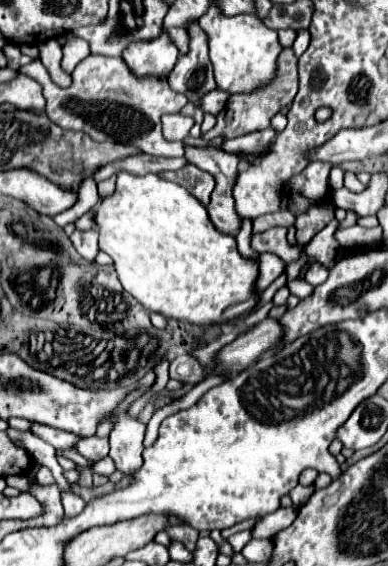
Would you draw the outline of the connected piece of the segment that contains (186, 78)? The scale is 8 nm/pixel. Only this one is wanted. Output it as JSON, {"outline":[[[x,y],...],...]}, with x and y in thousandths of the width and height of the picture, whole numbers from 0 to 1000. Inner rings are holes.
{"outline":[[[492,37],[482,44],[482,58],[487,90],[456,104],[456,115],[436,133],[436,150],[446,161],[472,164],[492,182],[508,186],[508,171],[539,157],[554,157],[559,150],[549,140],[549,118],[539,115],[534,62],[508,37]]]}

